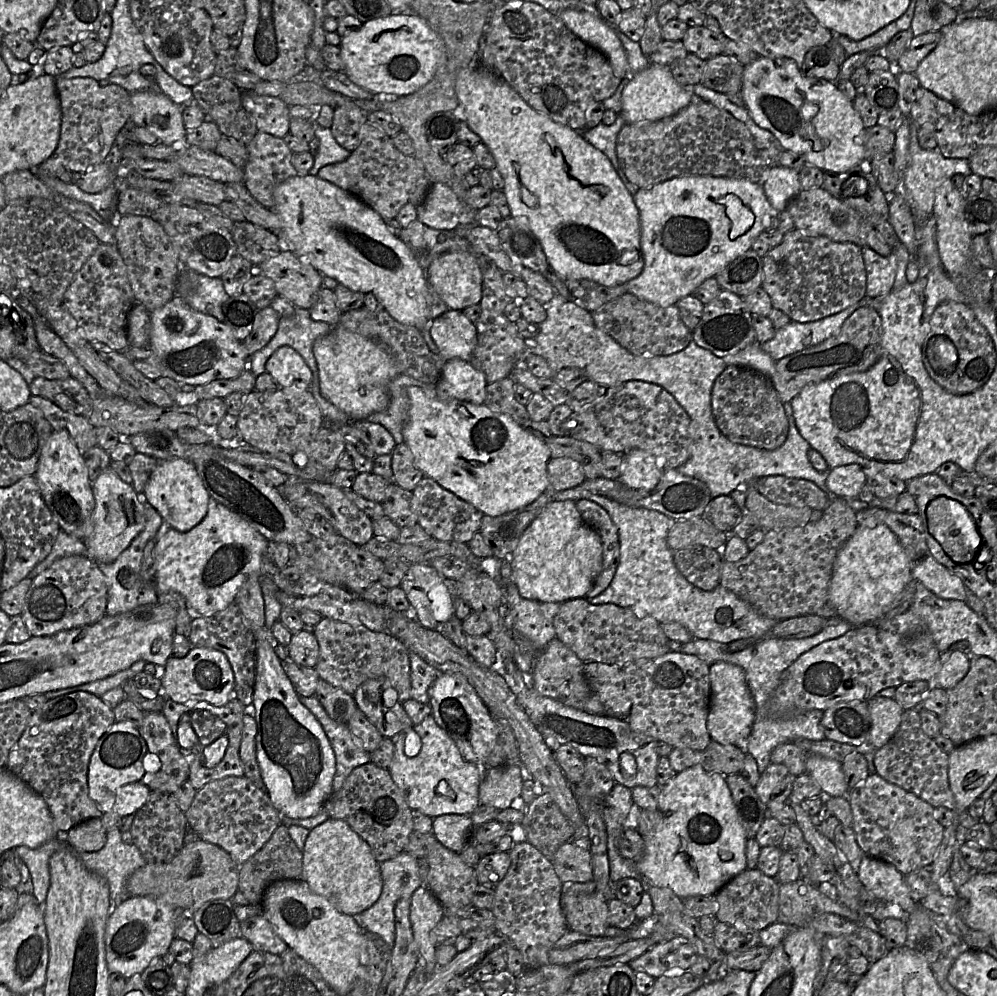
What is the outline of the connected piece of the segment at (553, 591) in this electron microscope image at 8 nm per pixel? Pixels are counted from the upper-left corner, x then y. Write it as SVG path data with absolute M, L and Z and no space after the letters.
M552 500L523 532L510 555L511 581L526 599L562 603L586 597L602 566L599 534L582 518L573 500Z

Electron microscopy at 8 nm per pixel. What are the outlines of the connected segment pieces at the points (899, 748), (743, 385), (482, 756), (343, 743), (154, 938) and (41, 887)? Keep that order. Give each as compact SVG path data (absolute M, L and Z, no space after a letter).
M914 709L903 712L897 731L875 752L873 761L876 774L887 782L913 793L934 808L941 806L957 813L959 824L955 833L954 848L960 849L966 841L967 829L972 828L981 819L972 818L966 811L957 811L948 780L949 755L939 748L934 739L922 731L919 712Z
M727 365L713 384L711 408L718 429L731 442L775 450L787 438L789 424L784 403L770 377L752 368Z
M440 673L428 690L429 705L435 722L455 742L465 760L480 765L485 773L486 759L499 737L499 726L468 681L454 673Z
M300 696L299 700L316 717L329 739L336 759L332 789L338 791L353 769L371 761L370 753L362 748L347 723L337 722L327 714L316 696Z
M151 896L125 898L109 915L106 926L105 951L109 973L117 972L129 979L134 974L141 974L154 957L162 957L169 951L180 911L176 906Z
M64 837L54 838L35 849L26 846L18 846L14 849L15 854L21 858L29 869L33 883L32 895L36 898L37 903L42 906L45 903L50 885L50 857L63 845L67 845Z

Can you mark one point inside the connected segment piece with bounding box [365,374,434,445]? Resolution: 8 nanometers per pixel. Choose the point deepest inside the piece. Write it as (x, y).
(394, 417)

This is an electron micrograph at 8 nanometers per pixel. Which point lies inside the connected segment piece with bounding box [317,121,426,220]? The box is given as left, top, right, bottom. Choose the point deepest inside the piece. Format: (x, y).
(376, 172)

